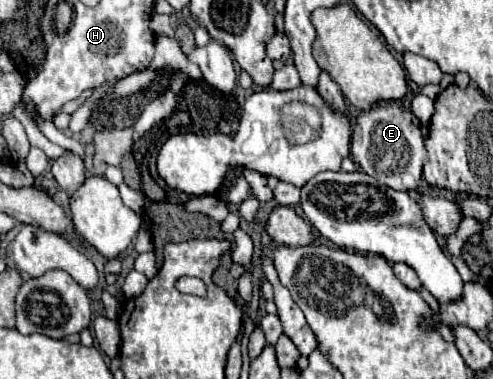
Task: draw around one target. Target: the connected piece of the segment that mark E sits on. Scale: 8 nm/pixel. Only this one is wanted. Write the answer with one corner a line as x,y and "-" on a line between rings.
380,102
370,110
364,110
356,116
352,128
352,160
360,170
384,186
394,190
412,192
418,188
422,178
422,166
426,162
424,140
420,134
420,120
406,110
400,102

